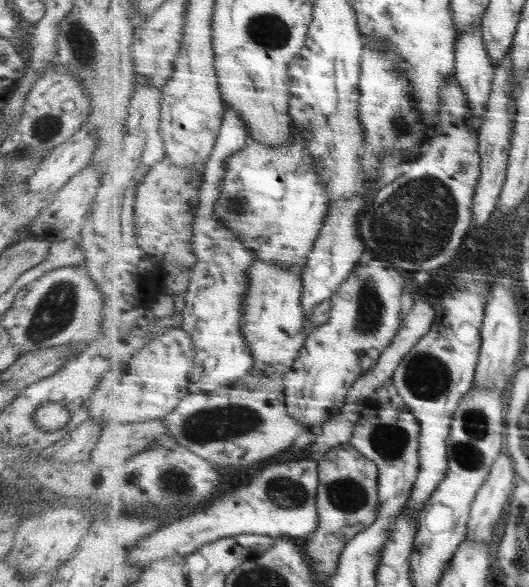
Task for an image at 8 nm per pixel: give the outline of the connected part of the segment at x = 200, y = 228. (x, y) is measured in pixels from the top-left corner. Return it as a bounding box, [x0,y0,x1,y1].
[183,104,260,393]

